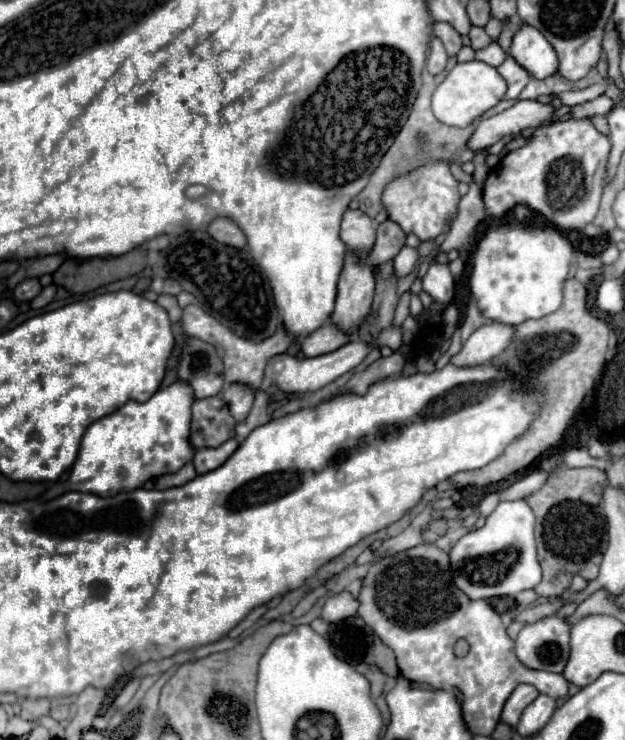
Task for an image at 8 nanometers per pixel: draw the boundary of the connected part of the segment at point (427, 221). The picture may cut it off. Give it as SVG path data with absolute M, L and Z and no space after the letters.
M428 162L426 166L414 170L408 176L400 176L398 180L390 182L382 196L384 208L388 210L390 220L402 226L402 230L414 232L422 242L434 240L448 218L454 218L458 212L458 182L454 180L450 166L446 162Z

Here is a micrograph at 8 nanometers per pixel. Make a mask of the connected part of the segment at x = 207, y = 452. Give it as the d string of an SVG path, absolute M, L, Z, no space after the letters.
M234 438L226 440L226 444L220 444L218 448L200 448L194 456L194 466L198 474L206 474L210 470L216 470L218 466L222 466L238 448L238 442Z

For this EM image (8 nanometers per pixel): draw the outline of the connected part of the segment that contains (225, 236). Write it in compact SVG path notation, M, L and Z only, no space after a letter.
M214 218L208 226L208 232L212 238L216 238L222 244L234 246L234 248L242 248L246 244L246 236L244 232L238 228L236 222L232 222L230 218Z

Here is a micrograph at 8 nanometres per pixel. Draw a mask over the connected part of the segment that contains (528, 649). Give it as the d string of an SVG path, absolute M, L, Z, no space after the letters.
M548 616L526 624L516 642L516 658L532 670L562 672L570 656L570 624Z

